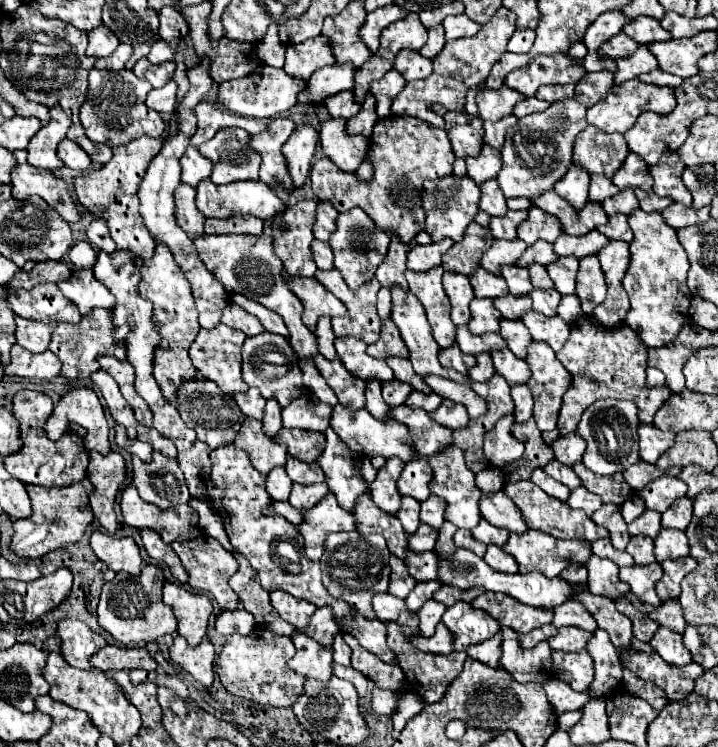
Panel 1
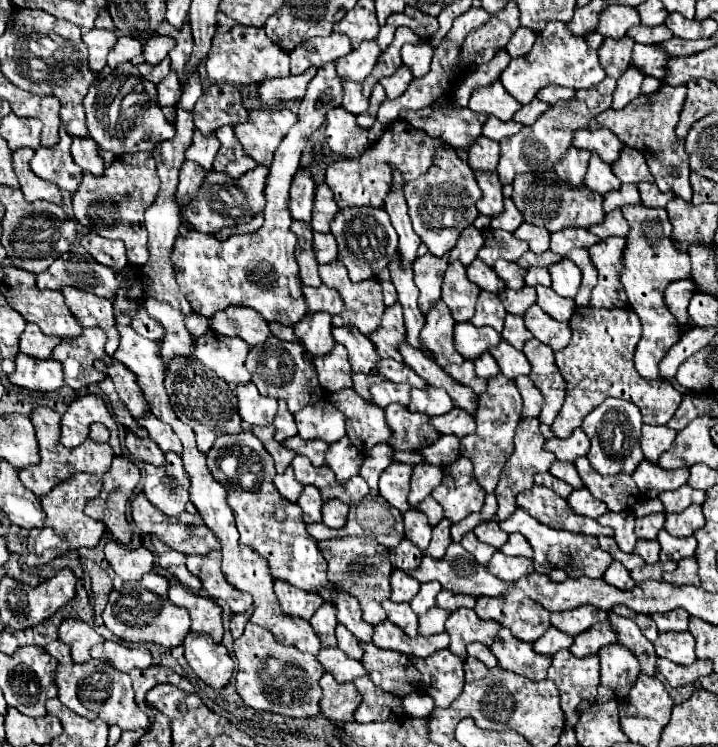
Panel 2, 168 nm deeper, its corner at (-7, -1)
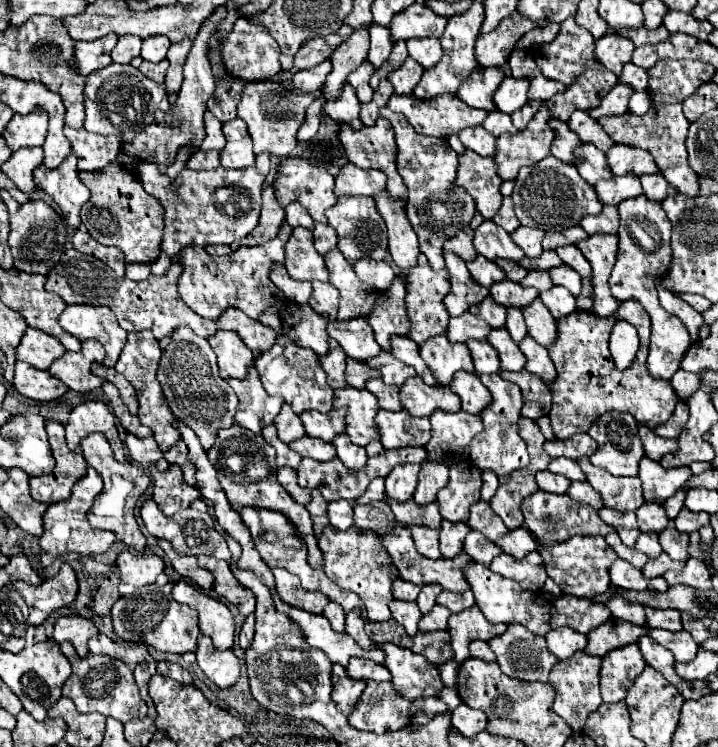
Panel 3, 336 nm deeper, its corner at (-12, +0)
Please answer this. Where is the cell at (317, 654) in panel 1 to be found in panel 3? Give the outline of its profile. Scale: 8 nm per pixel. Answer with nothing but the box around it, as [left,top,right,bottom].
[346,658,390,680]

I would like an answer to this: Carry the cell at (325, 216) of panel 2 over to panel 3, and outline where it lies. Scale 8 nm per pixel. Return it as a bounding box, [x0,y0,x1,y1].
[274,158,336,224]

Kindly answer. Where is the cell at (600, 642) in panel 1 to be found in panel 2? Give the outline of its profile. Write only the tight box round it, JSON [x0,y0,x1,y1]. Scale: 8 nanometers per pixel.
[597,645,639,701]

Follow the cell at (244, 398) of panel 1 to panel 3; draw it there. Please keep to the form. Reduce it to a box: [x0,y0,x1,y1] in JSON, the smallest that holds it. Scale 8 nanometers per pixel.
[228,368,284,434]

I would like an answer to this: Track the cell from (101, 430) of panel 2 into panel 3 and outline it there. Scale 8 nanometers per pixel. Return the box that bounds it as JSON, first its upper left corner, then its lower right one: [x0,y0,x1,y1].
[82,432,150,552]

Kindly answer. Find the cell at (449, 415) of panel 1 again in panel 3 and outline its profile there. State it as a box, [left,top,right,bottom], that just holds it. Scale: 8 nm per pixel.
[426,410,484,464]

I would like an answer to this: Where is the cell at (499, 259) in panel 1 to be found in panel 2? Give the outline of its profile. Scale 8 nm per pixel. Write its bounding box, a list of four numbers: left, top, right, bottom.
[479,229,529,265]

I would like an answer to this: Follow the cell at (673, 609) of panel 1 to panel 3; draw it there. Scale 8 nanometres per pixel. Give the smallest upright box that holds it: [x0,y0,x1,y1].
[646,606,682,632]

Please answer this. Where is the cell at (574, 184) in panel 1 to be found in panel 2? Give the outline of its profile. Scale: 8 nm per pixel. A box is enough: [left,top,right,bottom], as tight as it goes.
[553,147,591,187]

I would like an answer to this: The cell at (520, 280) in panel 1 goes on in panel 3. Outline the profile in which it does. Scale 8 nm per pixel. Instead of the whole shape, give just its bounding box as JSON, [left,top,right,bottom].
[496,258,528,282]

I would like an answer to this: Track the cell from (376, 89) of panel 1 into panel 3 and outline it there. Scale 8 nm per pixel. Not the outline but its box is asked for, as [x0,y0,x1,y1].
[388,58,424,94]

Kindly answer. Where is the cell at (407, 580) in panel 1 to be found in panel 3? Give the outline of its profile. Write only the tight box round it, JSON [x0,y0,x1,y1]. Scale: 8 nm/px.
[392,578,420,600]

